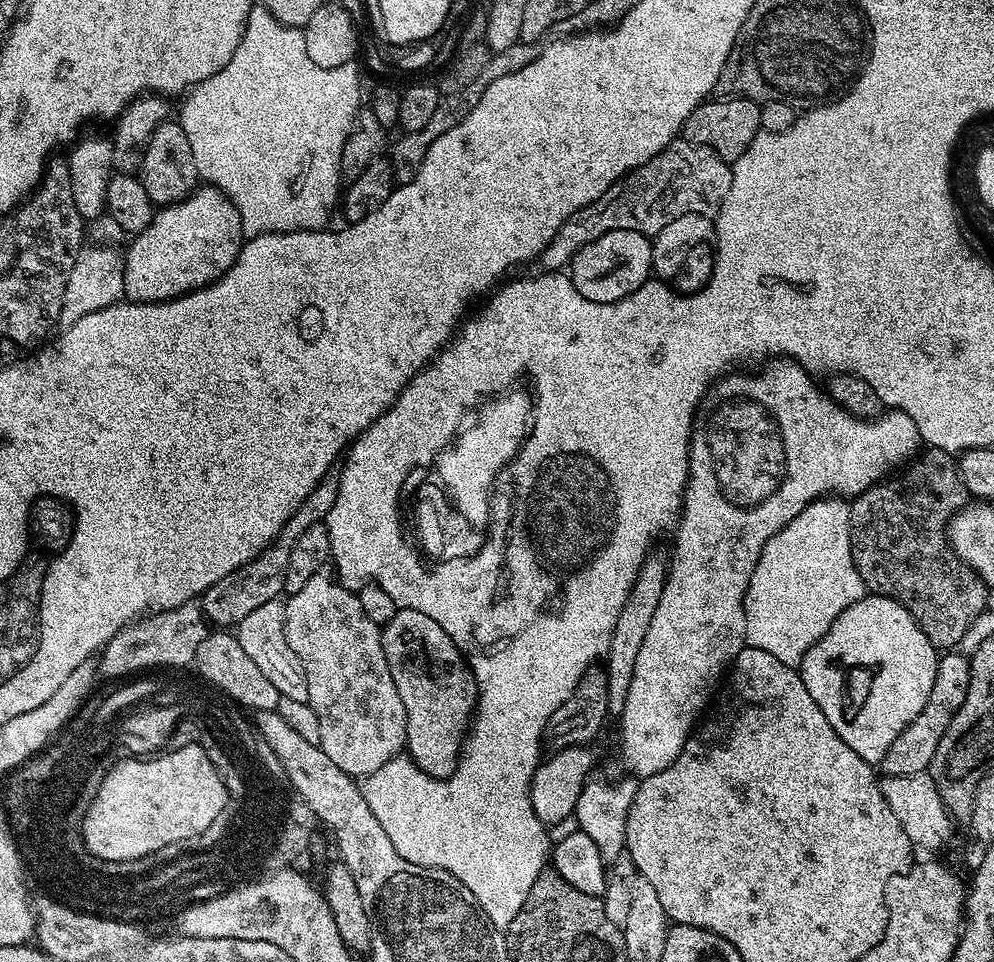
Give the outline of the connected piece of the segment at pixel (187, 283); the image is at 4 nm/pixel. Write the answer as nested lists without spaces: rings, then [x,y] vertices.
[[[211,186],[197,187],[192,195],[187,196],[184,200],[180,200],[176,204],[165,204],[153,215],[150,226],[146,226],[146,230],[135,233],[131,237],[132,245],[129,246],[128,252],[123,253],[124,257],[124,296],[129,301],[138,304],[153,304],[159,300],[173,300],[175,296],[184,296],[188,292],[192,292],[195,288],[207,288],[210,284],[215,284],[222,274],[226,274],[226,270],[230,270],[230,266],[234,266],[234,262],[238,258],[240,248],[244,244],[246,237],[242,230],[242,218],[238,218],[238,210],[234,206],[234,202],[230,202],[225,198],[218,189]]]

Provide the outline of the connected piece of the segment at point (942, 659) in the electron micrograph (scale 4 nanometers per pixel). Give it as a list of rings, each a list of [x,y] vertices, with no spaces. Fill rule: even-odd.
[[[960,650],[945,651],[937,659],[934,686],[930,686],[930,698],[926,706],[922,706],[918,718],[914,718],[914,722],[910,722],[910,726],[906,726],[906,730],[902,730],[898,738],[894,738],[890,750],[886,750],[878,765],[883,775],[901,776],[928,771],[934,758],[934,750],[938,750],[938,742],[942,742],[942,734],[946,734],[946,726],[954,722],[954,714],[958,714],[958,710],[962,710],[962,702],[966,702],[966,690],[970,690],[971,659],[965,653],[963,656],[956,651]]]

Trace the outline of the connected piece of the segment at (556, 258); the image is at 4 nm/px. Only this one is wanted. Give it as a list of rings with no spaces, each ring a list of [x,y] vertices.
[[[677,138],[665,146],[657,156],[650,158],[650,162],[638,166],[633,172],[628,172],[617,184],[610,186],[610,190],[606,190],[602,198],[570,214],[570,218],[566,218],[566,222],[558,226],[558,234],[550,238],[546,250],[540,253],[538,264],[541,265],[539,267],[545,272],[555,272],[571,265],[574,254],[578,254],[582,246],[594,242],[594,238],[602,238],[602,234],[610,230],[634,230],[651,238],[657,236],[666,226],[670,226],[674,218],[682,218],[691,212],[709,218],[715,217],[720,210],[720,203],[726,198],[726,190],[730,190],[731,177],[732,170],[729,161],[718,158],[718,154],[714,154],[708,148],[701,148],[699,144],[692,144],[686,139]]]

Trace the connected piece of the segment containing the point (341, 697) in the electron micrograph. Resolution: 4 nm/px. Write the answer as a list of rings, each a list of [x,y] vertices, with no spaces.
[[[323,571],[316,572],[314,578],[302,586],[302,590],[287,597],[284,604],[286,642],[290,642],[290,650],[294,650],[294,654],[298,654],[298,662],[302,662],[308,688],[307,701],[314,714],[318,714],[320,748],[326,758],[338,766],[338,770],[353,778],[363,778],[374,774],[374,770],[382,770],[386,762],[405,751],[408,739],[406,706],[402,706],[398,686],[394,686],[394,678],[390,678],[390,666],[386,666],[386,654],[382,650],[380,637],[381,625],[366,616],[353,589],[345,588],[339,579],[331,575],[324,575]]]

